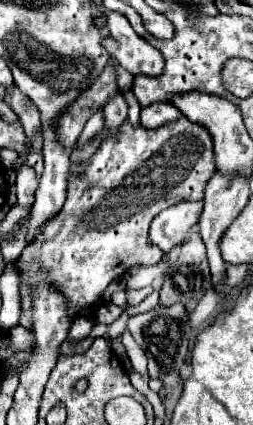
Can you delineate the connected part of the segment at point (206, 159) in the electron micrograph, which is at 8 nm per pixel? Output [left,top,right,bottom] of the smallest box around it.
[16,118,212,314]

